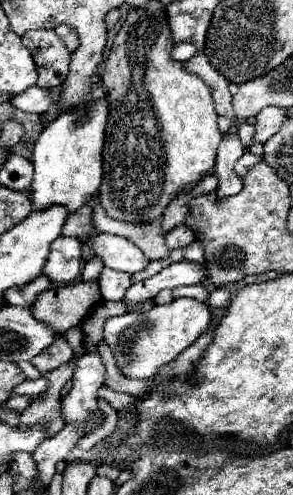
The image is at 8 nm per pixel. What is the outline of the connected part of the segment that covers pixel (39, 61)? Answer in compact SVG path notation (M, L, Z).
M54 29L28 31L22 41L30 49L38 69L36 85L42 89L62 85L68 75L70 51L66 49L66 45L62 45L62 39L54 33Z

